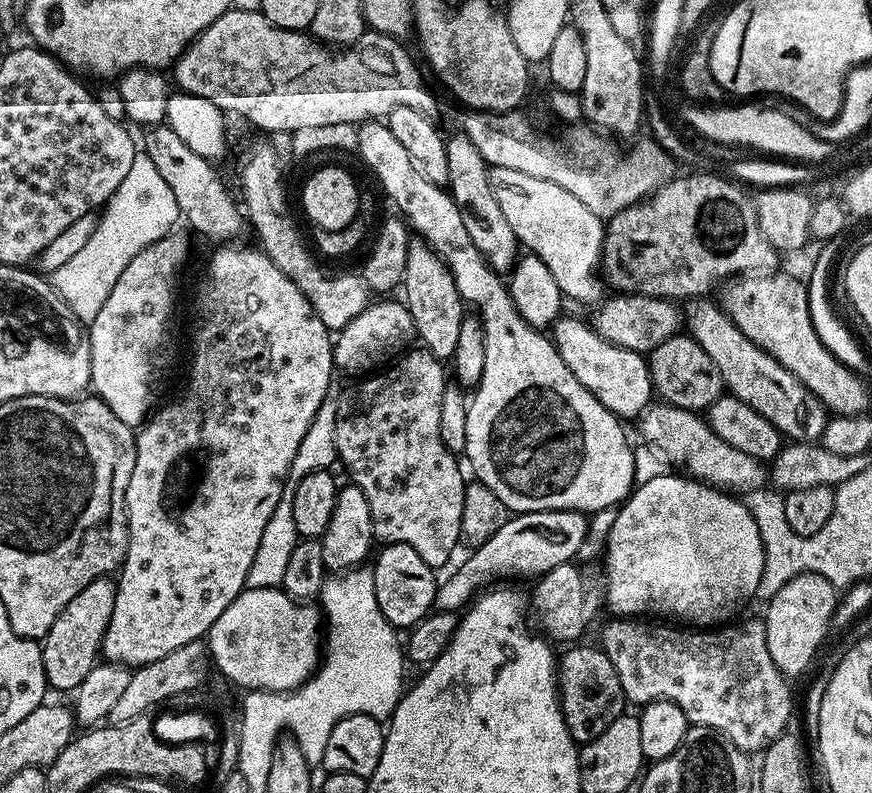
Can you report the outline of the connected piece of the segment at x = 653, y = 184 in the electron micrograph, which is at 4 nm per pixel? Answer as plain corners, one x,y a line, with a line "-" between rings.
475,110
465,111
460,120
459,131
474,146
478,146
478,154
493,168
505,168
506,170
522,170
522,174
530,174
534,178
542,178
546,182
554,182
554,186
562,186
562,190
570,190
578,202
585,204
590,211
601,220
607,222
614,214
626,210
632,204
637,204
644,197
652,195
656,189
673,179
674,161
668,152
655,140
645,138
637,139
633,148
625,152
619,152
613,141
605,133
589,126
584,122
576,122
564,132
564,136
543,136
538,129
532,125
528,116
523,116
523,111
514,112
477,112

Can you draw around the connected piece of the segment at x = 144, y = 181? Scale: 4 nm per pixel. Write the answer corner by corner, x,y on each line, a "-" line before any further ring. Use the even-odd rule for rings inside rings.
142,150
137,151
134,166
130,166
126,178
122,178
122,186
118,186
118,190
114,190
114,194
99,213
96,229
94,234
90,234
86,246
82,246
82,250
78,250
78,254
74,254
74,258
68,259
62,266
58,266
58,270
54,270
50,274
52,287
66,302
66,306
70,306
70,310
74,310
74,314
81,324
91,325
92,320
98,318
98,310
102,310
106,298
110,298
110,290
114,290
114,282
118,282
118,278
122,278
122,270
126,270
126,266
130,266
134,254
138,254
146,246
158,242
163,236
167,236
177,227
180,219
178,202
174,202
174,194
170,191
170,186
166,186
162,174
158,174
158,166
154,166
154,162
150,162
150,158

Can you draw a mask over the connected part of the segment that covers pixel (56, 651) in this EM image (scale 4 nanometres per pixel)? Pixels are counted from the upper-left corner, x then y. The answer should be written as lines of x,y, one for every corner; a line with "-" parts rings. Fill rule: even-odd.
111,575
99,576
90,582
90,586
78,590
78,594
70,598
66,610
54,618
54,626
50,626
42,641
42,666
46,670
49,689
71,693
98,662
104,647
106,626
110,626
114,614
116,585
117,581

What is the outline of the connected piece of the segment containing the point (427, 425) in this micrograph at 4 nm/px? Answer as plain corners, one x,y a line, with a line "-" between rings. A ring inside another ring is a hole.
423,346
405,351
391,366
365,375
353,388
336,400
334,442
339,463
349,472
351,483
357,484
370,502
370,518
376,540
384,544
414,546
434,570
447,562
461,543
462,502
464,501
465,469
442,442
438,434
438,414
442,414
442,394
446,377
445,365

